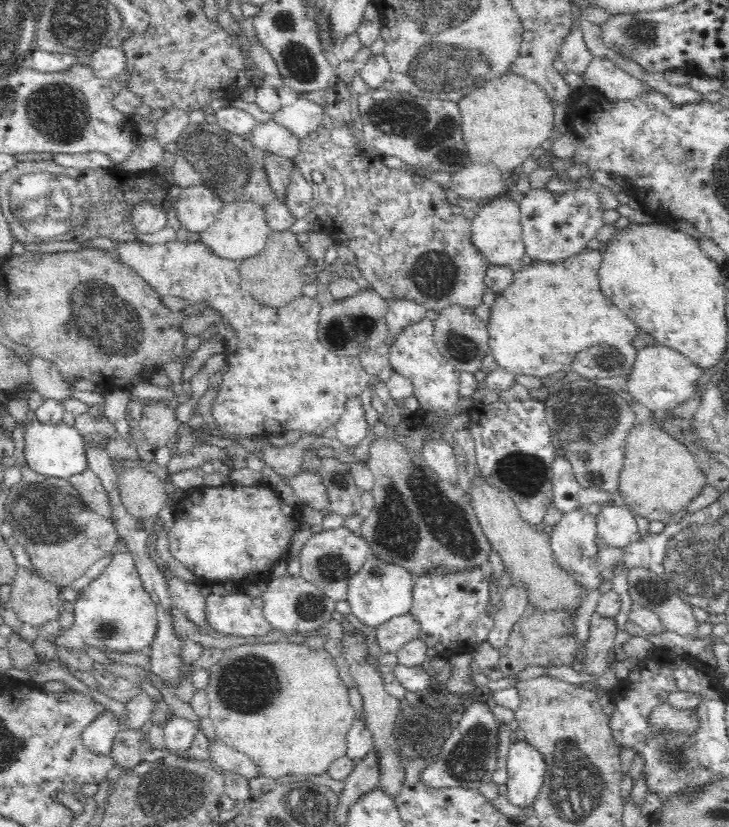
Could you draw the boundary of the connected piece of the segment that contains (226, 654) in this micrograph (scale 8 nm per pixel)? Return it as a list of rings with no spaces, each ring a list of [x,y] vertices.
[[[280,640],[272,643],[249,643],[233,646],[223,650],[223,657],[210,668],[210,682],[207,688],[207,701],[210,705],[209,718],[214,726],[218,739],[222,739],[226,744],[244,753],[257,766],[258,778],[282,778],[288,776],[295,781],[304,779],[306,776],[318,776],[324,774],[330,765],[338,758],[346,756],[348,744],[348,732],[356,720],[354,709],[349,699],[349,689],[343,684],[338,676],[334,658],[324,651],[311,649],[304,641],[288,642]]]

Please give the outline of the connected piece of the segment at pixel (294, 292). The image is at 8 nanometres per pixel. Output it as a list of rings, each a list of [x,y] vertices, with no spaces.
[[[291,229],[271,231],[260,254],[239,262],[242,288],[265,306],[286,306],[288,302],[304,294],[303,280],[308,270],[307,258],[306,248],[300,245]]]

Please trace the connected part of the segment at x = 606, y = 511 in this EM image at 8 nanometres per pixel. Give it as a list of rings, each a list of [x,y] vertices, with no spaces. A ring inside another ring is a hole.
[[[606,502],[595,517],[597,536],[607,545],[624,548],[641,538],[638,524],[628,507]]]

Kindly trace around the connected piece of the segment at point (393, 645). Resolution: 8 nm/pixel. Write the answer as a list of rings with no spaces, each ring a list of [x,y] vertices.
[[[410,613],[384,622],[375,632],[378,648],[384,654],[397,653],[407,642],[418,636],[419,626]]]

